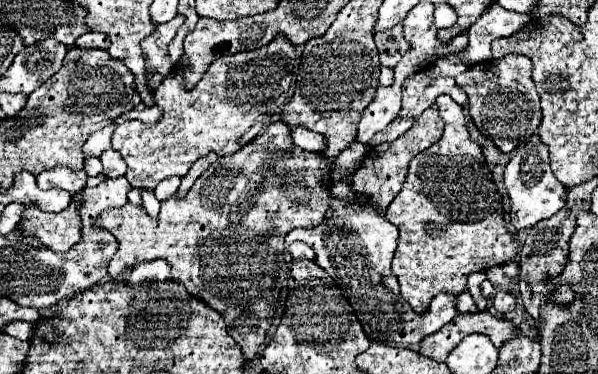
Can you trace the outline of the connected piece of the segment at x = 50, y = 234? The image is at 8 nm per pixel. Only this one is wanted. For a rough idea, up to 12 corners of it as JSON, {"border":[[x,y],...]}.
{"border":[[79,194],[59,214],[27,204],[19,230],[67,252],[81,238]]}

